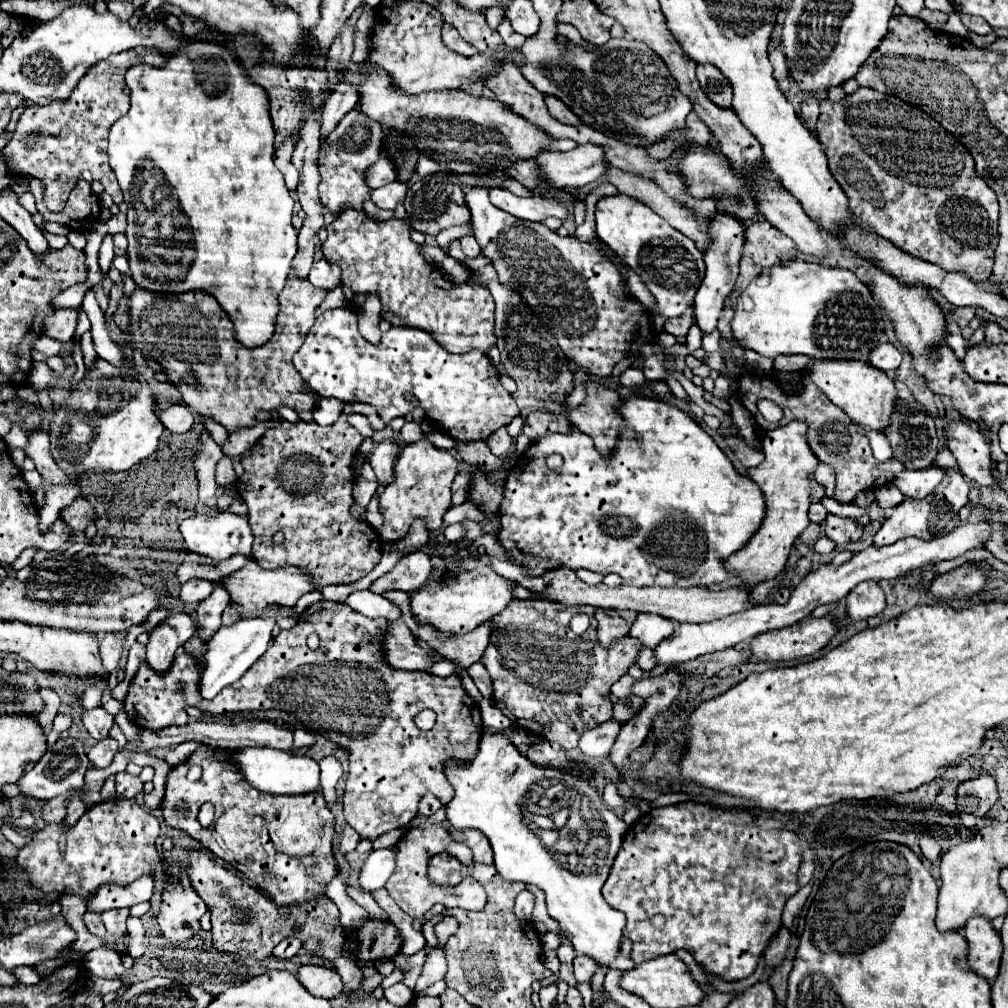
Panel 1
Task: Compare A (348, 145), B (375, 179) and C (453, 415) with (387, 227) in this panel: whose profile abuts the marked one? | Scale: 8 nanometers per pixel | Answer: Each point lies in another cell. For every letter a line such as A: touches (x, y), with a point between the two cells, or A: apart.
A: touches (353, 209)
B: apart
C: touches (438, 342)

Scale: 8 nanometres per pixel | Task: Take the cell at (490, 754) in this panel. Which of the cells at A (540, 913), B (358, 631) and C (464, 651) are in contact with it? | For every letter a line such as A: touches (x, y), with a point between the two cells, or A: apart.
A: touches (545, 903)
B: touches (460, 761)
C: apart

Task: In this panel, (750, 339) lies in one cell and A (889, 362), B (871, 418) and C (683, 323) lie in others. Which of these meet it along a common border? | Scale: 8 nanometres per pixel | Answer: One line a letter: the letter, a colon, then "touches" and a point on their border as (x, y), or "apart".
A: touches (871, 351)
B: touches (839, 359)
C: apart

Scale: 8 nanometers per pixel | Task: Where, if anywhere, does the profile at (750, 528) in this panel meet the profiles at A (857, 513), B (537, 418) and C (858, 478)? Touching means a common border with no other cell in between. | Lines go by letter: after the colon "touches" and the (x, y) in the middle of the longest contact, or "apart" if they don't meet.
A: apart
B: touches (552, 434)
C: apart

